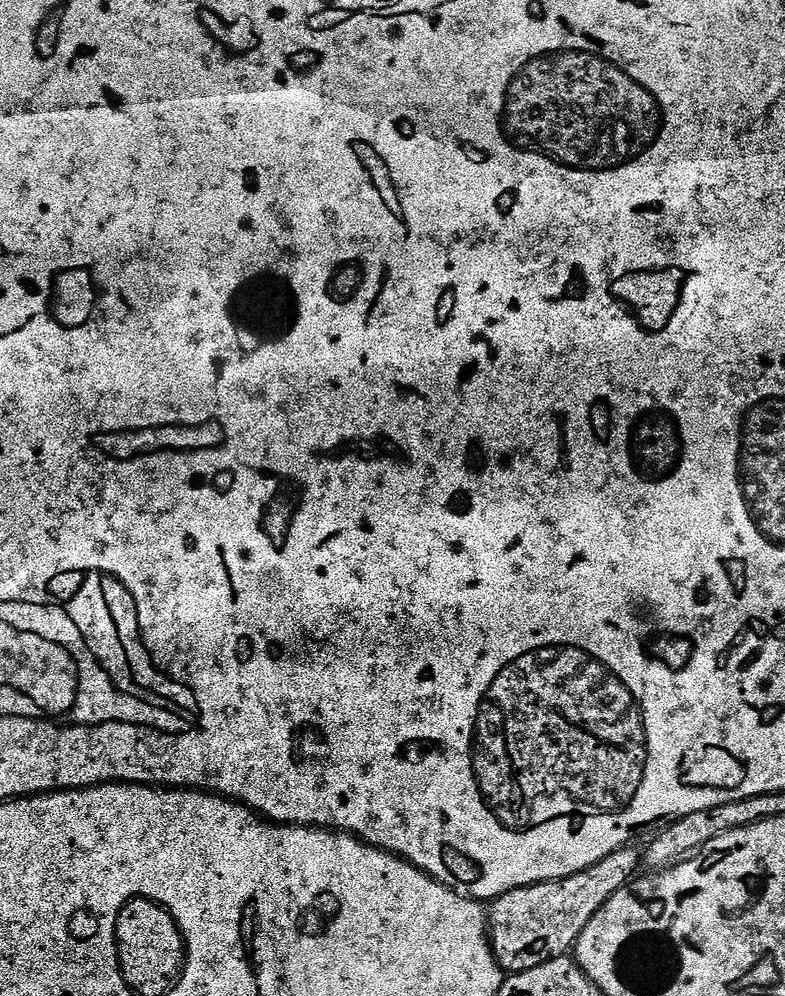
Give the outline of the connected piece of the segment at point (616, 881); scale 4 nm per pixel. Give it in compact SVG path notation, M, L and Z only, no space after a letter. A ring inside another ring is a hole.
M633 846L619 848L614 854L602 858L593 868L582 870L565 880L547 880L541 884L531 884L518 890L510 890L498 899L491 901L488 908L488 934L492 953L505 973L534 970L534 966L542 966L559 956L567 956L575 949L576 939L586 930L586 922L602 910L602 906L618 890L624 888L636 875L638 866L642 864L642 854Z

